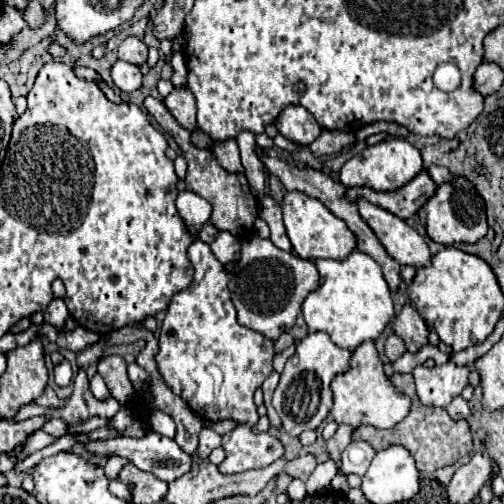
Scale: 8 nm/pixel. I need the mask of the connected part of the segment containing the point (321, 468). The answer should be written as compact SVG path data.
M326 460L316 466L316 470L306 480L306 488L310 494L322 494L330 488L330 480L336 476L336 464L332 460Z

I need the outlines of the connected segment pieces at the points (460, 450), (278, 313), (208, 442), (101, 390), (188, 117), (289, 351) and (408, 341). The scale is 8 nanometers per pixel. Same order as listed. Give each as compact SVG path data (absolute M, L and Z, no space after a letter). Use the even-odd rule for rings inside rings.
M394 374L392 384L394 384L394 388L398 392L406 394L412 400L408 416L402 422L398 422L394 428L388 428L388 430L380 430L380 428L374 428L374 426L358 426L354 430L354 434L352 434L352 440L364 440L364 442L372 444L376 450L384 450L384 448L394 446L394 444L404 446L414 456L416 468L420 472L434 472L438 468L452 466L458 458L472 452L472 434L470 434L468 422L452 420L446 414L444 408L424 406L416 398L416 390L414 390L414 382L412 382L410 374Z
M256 234L242 242L242 258L234 266L234 278L228 288L232 302L238 310L240 324L258 330L270 340L276 340L282 332L296 324L304 298L316 290L320 284L316 264L312 260L302 260L292 252L284 252L272 244L272 240L262 240Z
M202 428L200 432L200 442L198 442L198 448L196 448L196 456L202 458L202 460L208 460L210 452L214 448L218 448L222 444L222 436L216 434L212 428Z
M96 374L96 376L90 380L90 390L92 390L92 394L94 394L98 400L108 400L108 398L110 398L110 390L106 388L106 384L104 384L104 380L102 380L100 374Z
M174 88L166 98L164 98L166 108L172 112L172 116L184 126L186 130L196 128L196 100L188 92L188 88Z
M296 342L290 346L290 348L286 348L286 350L282 350L282 352L278 352L276 356L274 356L274 370L276 372L280 372L282 368L284 368L284 364L286 364L286 360L294 354L296 349Z
M406 304L402 308L402 312L394 318L392 330L404 340L408 352L412 352L412 354L428 344L430 328L412 304Z

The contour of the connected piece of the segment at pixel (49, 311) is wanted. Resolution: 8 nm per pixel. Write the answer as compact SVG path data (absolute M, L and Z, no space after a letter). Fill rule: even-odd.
M54 298L48 304L48 308L44 310L44 322L52 324L56 328L64 328L64 322L66 322L68 316L70 316L70 312L68 312L68 308L66 308L62 298Z

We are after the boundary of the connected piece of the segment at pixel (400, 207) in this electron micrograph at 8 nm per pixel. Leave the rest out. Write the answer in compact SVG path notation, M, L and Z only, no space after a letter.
M422 170L416 178L412 178L406 186L394 190L394 192L376 192L370 188L348 188L346 198L356 202L360 198L366 198L368 202L396 214L398 218L406 220L412 214L418 212L418 208L436 192L434 180L428 176L426 170Z

